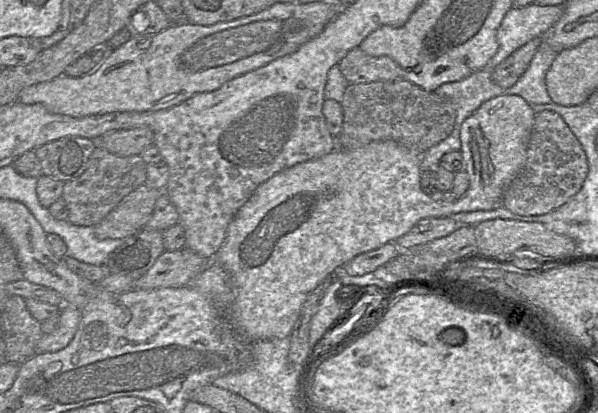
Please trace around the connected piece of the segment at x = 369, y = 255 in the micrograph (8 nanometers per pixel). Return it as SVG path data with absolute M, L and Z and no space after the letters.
M387 243L383 246L361 253L344 263L341 268L349 275L364 275L373 273L378 267L385 265L399 254L396 243Z

